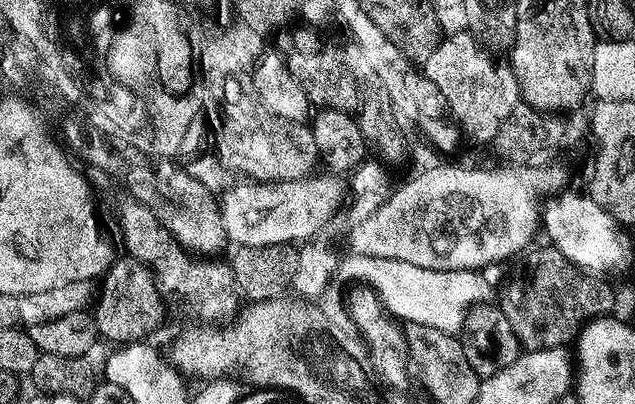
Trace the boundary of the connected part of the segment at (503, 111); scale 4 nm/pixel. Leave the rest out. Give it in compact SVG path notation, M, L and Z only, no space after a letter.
M464 30L446 35L424 61L426 78L432 81L461 134L467 140L475 139L486 145L493 144L496 133L500 133L500 125L504 125L520 101L518 78L514 76L513 68L505 62L494 63L489 54L494 56L469 30Z

